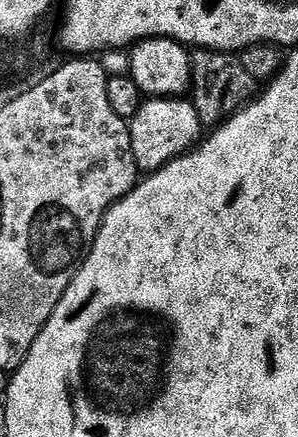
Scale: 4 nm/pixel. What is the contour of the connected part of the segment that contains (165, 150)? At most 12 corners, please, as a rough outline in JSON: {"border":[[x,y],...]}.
{"border":[[186,97],[147,98],[129,120],[142,173],[194,150],[204,128]]}

